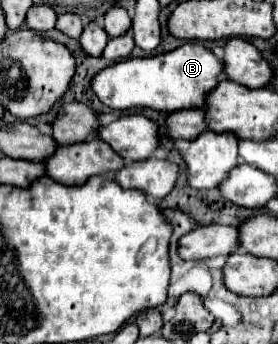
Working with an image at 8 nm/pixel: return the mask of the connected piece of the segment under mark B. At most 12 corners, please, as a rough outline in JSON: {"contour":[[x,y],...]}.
{"contour":[[201,43],[93,77],[111,109],[203,109],[225,71]]}

